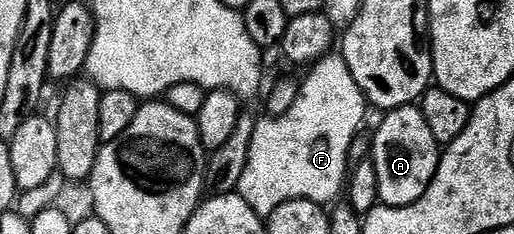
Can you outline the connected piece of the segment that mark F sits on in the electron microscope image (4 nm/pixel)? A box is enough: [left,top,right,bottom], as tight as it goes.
[237,55,369,218]

